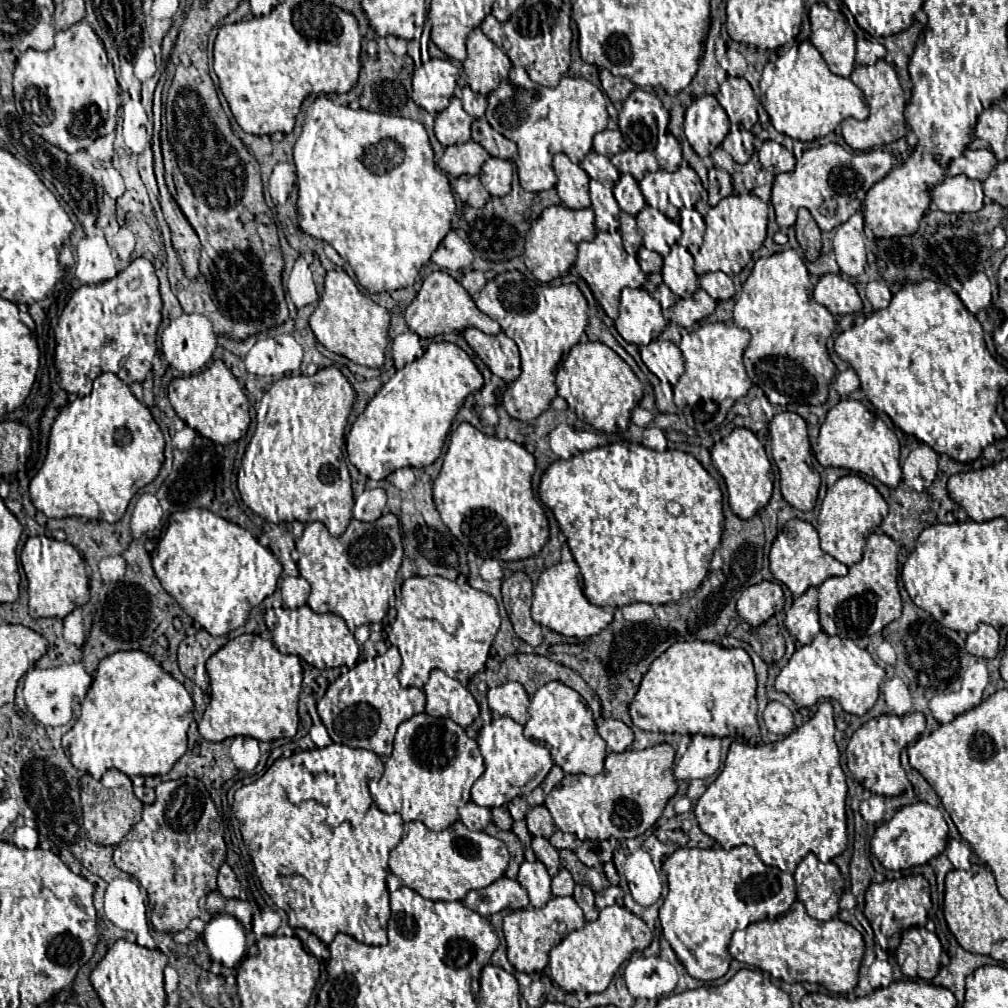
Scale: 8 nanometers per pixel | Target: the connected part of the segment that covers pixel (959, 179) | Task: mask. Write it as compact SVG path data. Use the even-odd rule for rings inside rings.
M965 174L947 176L943 184L933 188L931 198L943 212L977 212L983 206L983 186Z

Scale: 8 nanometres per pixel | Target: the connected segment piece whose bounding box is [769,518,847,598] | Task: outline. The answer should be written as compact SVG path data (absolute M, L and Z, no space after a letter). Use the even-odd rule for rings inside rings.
M789 520L783 530L777 534L773 546L771 546L771 554L769 554L769 562L771 562L771 574L783 582L791 594L797 598L801 596L809 586L819 586L823 584L827 578L831 576L845 576L847 574L847 566L839 560L835 560L833 556L825 554L819 548L819 536L817 530L805 522L805 520Z

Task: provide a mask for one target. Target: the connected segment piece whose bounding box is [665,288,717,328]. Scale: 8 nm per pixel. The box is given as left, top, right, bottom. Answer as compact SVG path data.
M697 288L691 298L679 298L677 304L665 312L665 316L667 320L683 328L691 328L699 320L713 314L715 306L717 306L717 300L713 300L703 288Z

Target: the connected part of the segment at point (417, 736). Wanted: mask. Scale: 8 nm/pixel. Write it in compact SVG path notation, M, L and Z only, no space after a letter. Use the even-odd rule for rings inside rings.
M423 712L405 720L399 726L395 734L393 754L385 762L385 772L381 780L369 782L369 791L379 810L399 812L405 822L421 820L429 830L441 832L459 820L459 808L470 801L473 782L483 774L483 770L485 766L483 766L483 758L479 754L477 742L467 738L465 730L459 724L447 718L433 718Z

